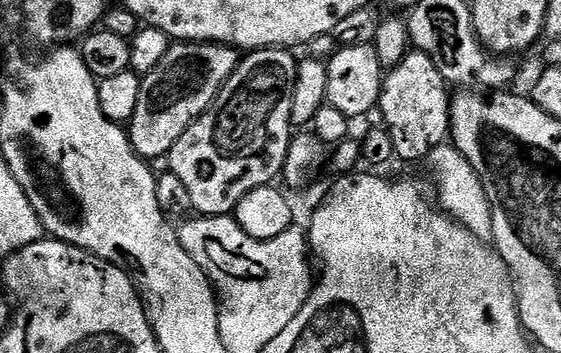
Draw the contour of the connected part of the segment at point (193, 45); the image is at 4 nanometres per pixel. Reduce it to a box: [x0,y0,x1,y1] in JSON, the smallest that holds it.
[126,40,241,162]

